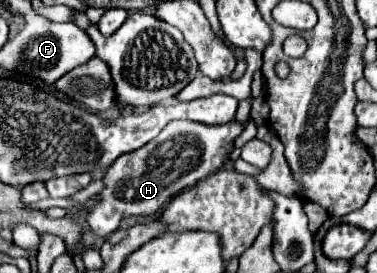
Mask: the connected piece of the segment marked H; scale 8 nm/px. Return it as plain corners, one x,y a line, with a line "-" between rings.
232,119
224,125
204,125
194,121
170,121
156,139
148,145
120,155
104,173
104,189
100,191
102,203
88,211
90,229
108,237
114,233
122,219
130,215
158,215
176,193
196,185
196,181
216,173
230,157
234,139
244,131
244,123

